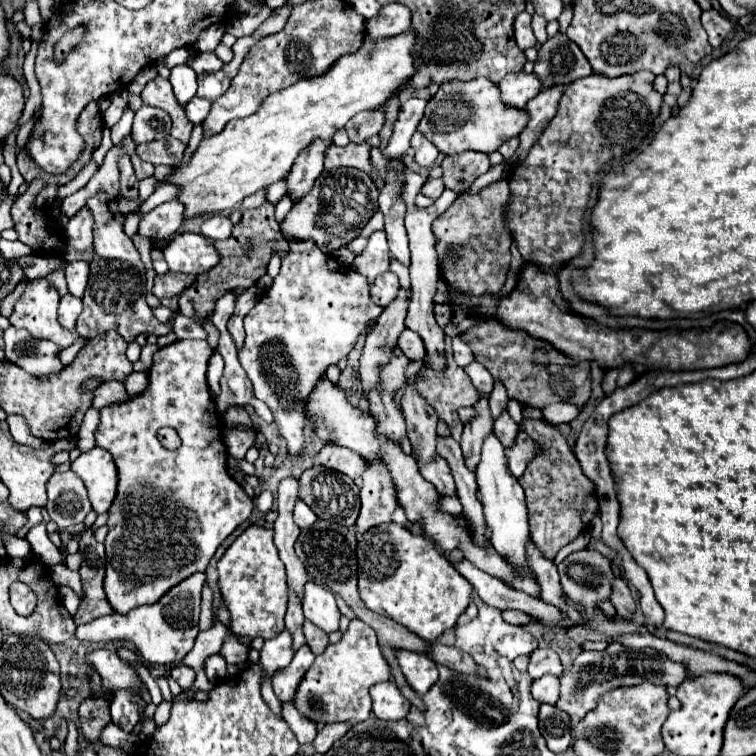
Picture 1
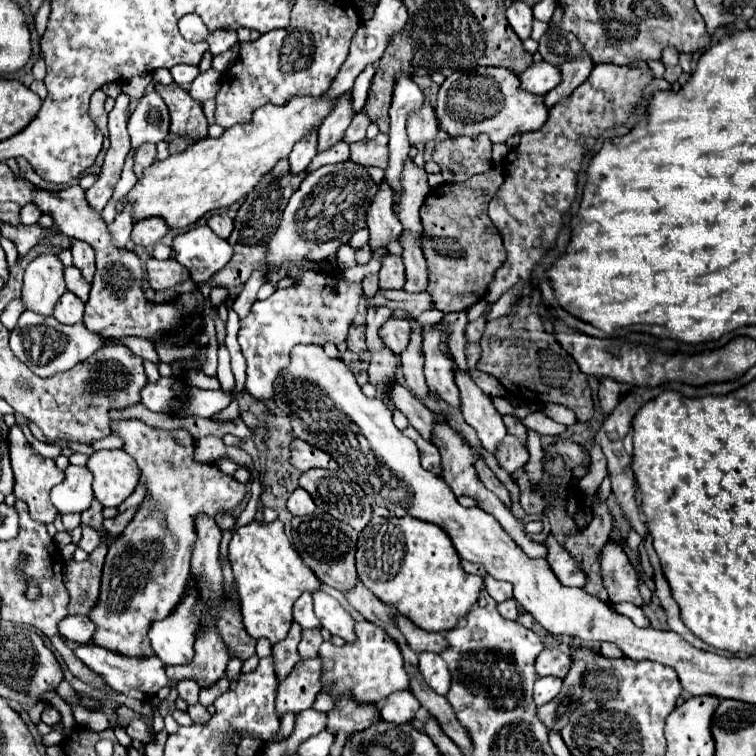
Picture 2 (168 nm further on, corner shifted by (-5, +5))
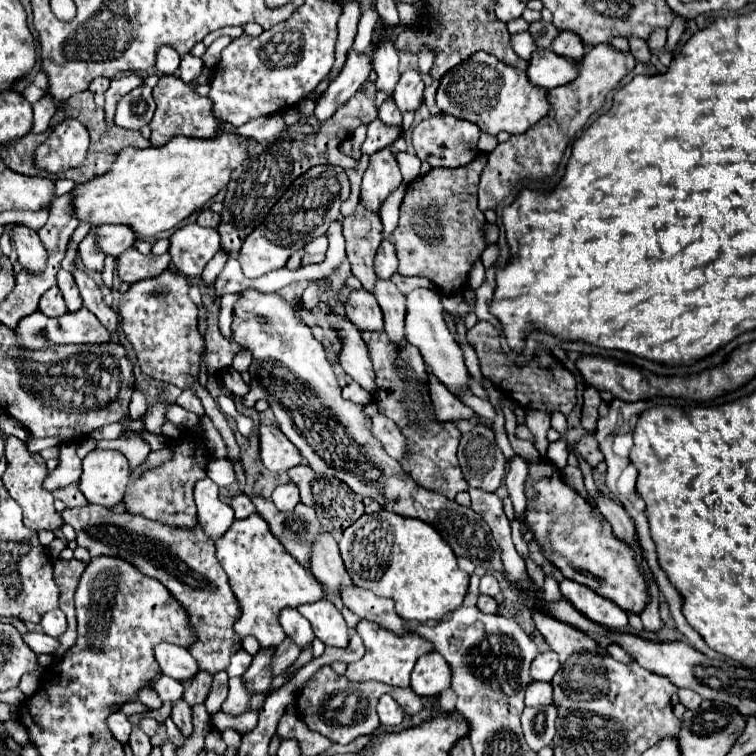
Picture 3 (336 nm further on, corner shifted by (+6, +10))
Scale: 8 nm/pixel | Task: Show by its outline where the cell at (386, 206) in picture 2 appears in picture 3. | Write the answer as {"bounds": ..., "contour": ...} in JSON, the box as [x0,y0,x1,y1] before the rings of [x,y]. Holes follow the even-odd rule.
{"bounds":[361,147,401,211],"contour":[[[387,147],[373,153],[361,183],[361,203],[369,211],[379,211],[387,195],[401,185],[401,171],[395,153]]]}

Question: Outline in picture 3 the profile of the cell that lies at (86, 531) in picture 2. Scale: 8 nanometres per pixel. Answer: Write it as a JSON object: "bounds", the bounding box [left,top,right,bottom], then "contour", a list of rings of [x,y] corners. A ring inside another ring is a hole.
{"bounds":[61,505,241,675],"contour":[[[101,505],[65,507],[61,517],[77,531],[77,543],[85,547],[91,557],[121,557],[147,577],[161,581],[171,595],[183,603],[191,625],[199,635],[199,641],[189,647],[189,653],[195,657],[201,671],[215,675],[229,667],[231,655],[241,649],[241,637],[233,631],[233,623],[241,615],[241,607],[229,587],[227,573],[215,557],[215,545],[203,533],[199,523],[197,529],[173,529],[171,525],[161,525],[159,521],[151,521],[141,515],[117,515]]]}

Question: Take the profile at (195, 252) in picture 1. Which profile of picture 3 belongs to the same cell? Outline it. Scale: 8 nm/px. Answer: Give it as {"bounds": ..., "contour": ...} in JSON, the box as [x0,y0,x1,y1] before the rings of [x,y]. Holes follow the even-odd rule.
{"bounds":[171,223,221,279],"contour":[[[187,223],[171,235],[171,259],[173,265],[189,279],[197,279],[209,259],[221,249],[217,229]]]}

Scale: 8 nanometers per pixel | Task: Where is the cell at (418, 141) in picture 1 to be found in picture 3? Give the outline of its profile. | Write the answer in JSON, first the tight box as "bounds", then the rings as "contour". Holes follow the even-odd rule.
{"bounds":[393,69,423,113],"contour":[[[407,69],[397,85],[395,85],[395,91],[393,91],[393,99],[399,107],[401,113],[405,111],[417,111],[423,103],[423,79],[421,79],[421,73],[415,71],[415,69]]]}

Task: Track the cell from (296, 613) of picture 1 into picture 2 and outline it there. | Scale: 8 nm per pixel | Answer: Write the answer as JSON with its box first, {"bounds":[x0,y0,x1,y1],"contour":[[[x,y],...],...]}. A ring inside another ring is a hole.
{"bounds":[272,622,300,680],"contour":[[[292,622],[292,628],[288,632],[288,636],[278,642],[276,646],[272,646],[272,654],[276,658],[276,674],[278,674],[278,680],[286,678],[288,672],[294,668],[294,664],[300,660],[300,654],[298,654],[298,644],[300,644],[300,626],[296,626]]]}

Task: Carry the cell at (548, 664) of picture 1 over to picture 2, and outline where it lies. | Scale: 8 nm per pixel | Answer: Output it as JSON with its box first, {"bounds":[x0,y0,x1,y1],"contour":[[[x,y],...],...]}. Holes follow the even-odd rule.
{"bounds":[536,650,570,678],"contour":[[[542,650],[536,658],[536,672],[540,676],[558,676],[564,678],[570,670],[570,656],[560,650]]]}

